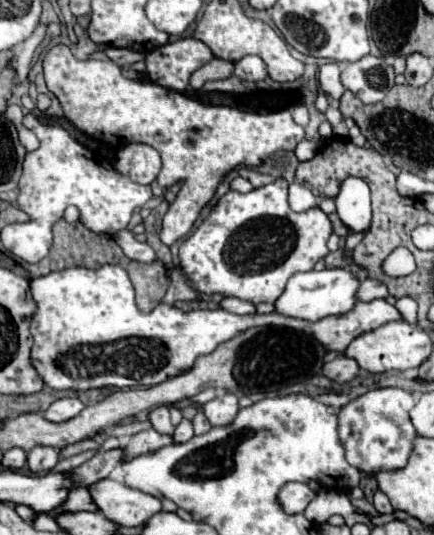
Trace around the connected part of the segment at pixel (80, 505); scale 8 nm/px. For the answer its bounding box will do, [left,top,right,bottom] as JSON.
[47,487,97,519]

